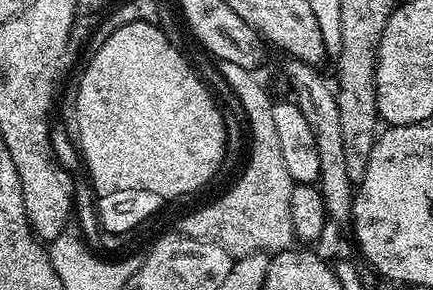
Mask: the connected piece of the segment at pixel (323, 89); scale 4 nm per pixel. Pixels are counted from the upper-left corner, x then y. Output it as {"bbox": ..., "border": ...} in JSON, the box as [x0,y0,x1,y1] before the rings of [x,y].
{"bbox":[289,62,355,224],"border":[[[290,62],[289,83],[293,86],[292,98],[298,109],[307,117],[307,125],[311,125],[311,133],[315,133],[315,145],[319,149],[319,186],[321,196],[330,220],[335,224],[348,224],[353,217],[353,196],[355,184],[347,177],[347,164],[343,158],[343,132],[339,122],[339,109],[334,88],[320,75],[318,68],[311,63]]]}

